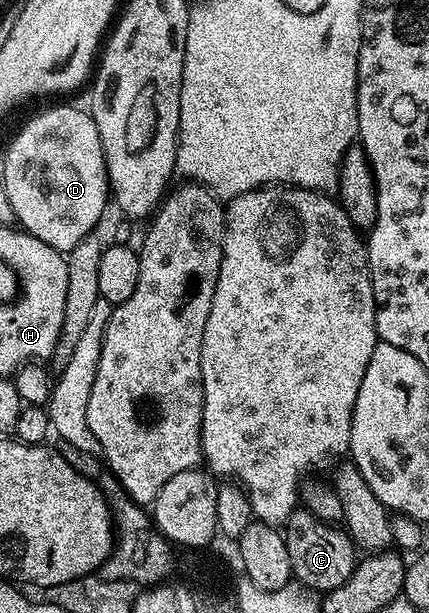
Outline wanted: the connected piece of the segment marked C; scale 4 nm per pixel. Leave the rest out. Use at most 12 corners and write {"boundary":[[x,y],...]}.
{"boundary":[[297,510],[283,537],[293,577],[316,594],[354,574],[343,527]]}

